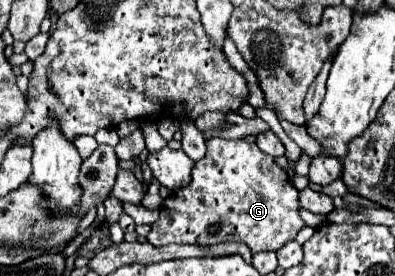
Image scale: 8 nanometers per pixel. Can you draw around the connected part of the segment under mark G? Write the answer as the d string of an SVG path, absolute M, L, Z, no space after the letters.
M210 138L206 148L206 156L192 168L190 184L172 192L162 202L160 218L152 224L146 240L152 246L244 242L252 252L276 252L286 242L294 240L304 226L298 190L290 184L286 172L274 158L246 140Z

